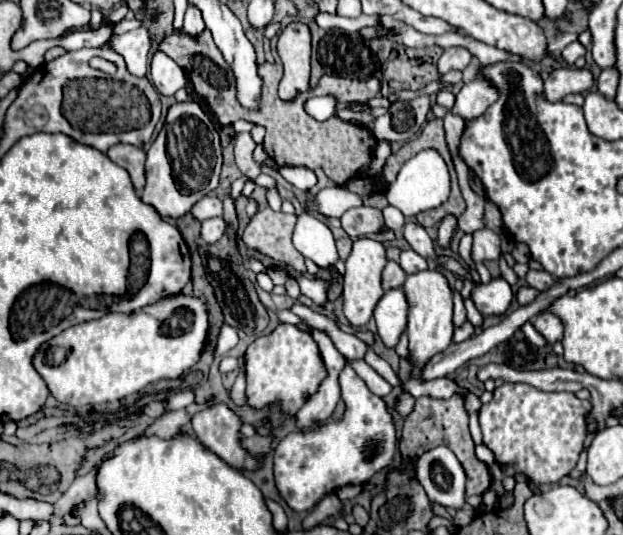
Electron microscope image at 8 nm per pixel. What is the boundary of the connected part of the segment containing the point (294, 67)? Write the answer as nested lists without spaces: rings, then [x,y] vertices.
[[[289,23],[281,29],[277,41],[277,55],[283,61],[283,79],[279,85],[281,99],[293,99],[297,93],[309,89],[309,57],[311,33],[303,23]]]

